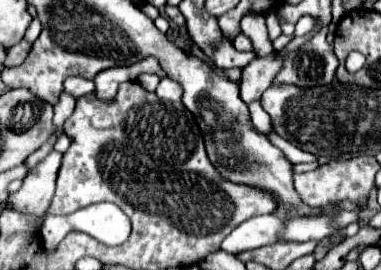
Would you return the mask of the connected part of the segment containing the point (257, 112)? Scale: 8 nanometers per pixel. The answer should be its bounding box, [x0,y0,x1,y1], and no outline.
[248,100,272,135]

